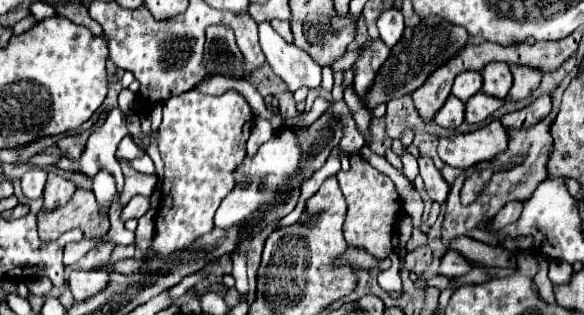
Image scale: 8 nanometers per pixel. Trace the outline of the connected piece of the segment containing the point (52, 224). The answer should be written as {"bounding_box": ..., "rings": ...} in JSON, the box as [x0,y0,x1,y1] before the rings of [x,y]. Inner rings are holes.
{"bounding_box":[38,187,110,241],"rings":[[[78,187],[72,199],[52,211],[38,211],[38,235],[42,241],[54,241],[70,229],[80,229],[84,237],[102,237],[110,229],[108,217],[102,213],[94,193]]]}

